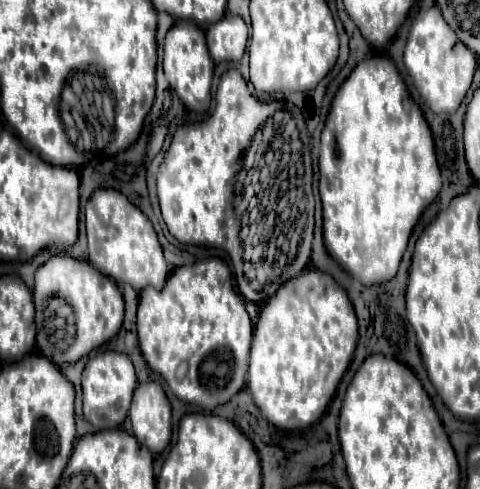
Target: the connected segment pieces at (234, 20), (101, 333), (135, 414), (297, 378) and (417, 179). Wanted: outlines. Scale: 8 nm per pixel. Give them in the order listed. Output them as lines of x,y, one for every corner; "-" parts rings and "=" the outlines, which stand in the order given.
226,14
220,22
208,26
206,42
208,42
210,56
216,64
238,62
246,52
248,26
240,16
=
52,256
44,266
36,272
34,286
34,302
38,308
38,316
42,316
42,300
46,298
64,298
76,316
76,338
64,352
64,362
74,364
80,358
88,356
94,348
110,342
122,328
124,320
124,298
118,290
116,282
104,274
100,274
90,262
80,262
70,256
=
144,382
134,390
130,406
134,436
152,454
164,452
172,438
170,402
158,382
=
306,268
260,310
248,360
246,388
262,416
280,430
304,430
326,412
358,342
354,308
330,274
=
370,56
354,68
332,100
320,142
320,197
328,254
350,276
364,282
364,286
394,278
412,228
422,212
436,200
442,180
432,132
390,58

